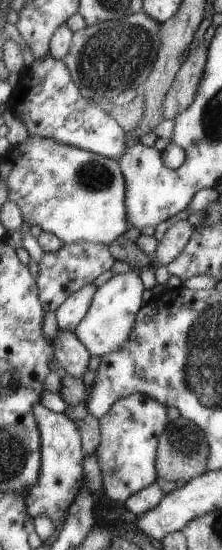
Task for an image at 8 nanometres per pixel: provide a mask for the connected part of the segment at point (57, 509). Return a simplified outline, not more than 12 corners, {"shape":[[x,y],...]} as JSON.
{"shape":[[37,403],[42,469],[27,492],[33,519],[58,527],[81,489],[75,423]]}

